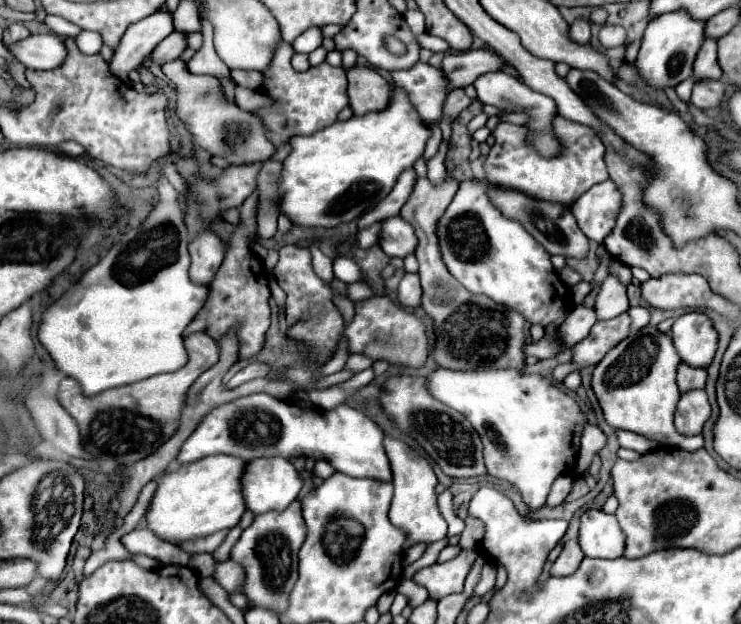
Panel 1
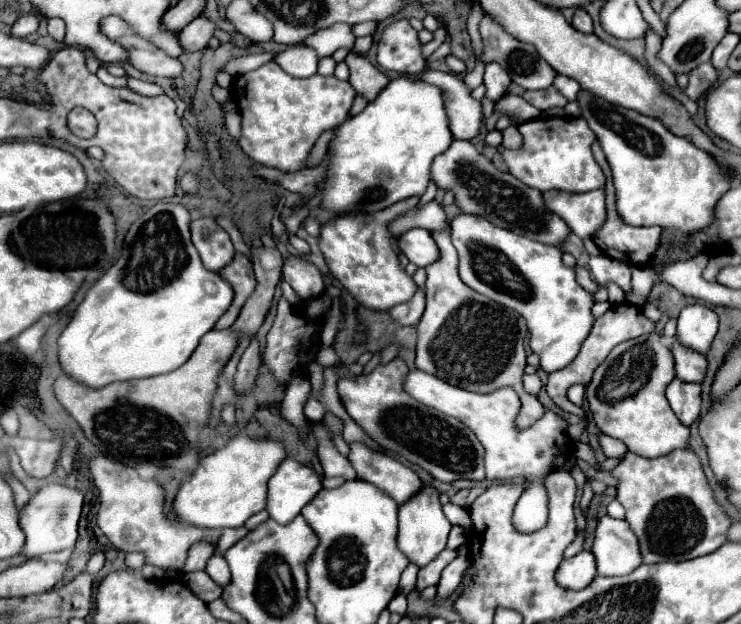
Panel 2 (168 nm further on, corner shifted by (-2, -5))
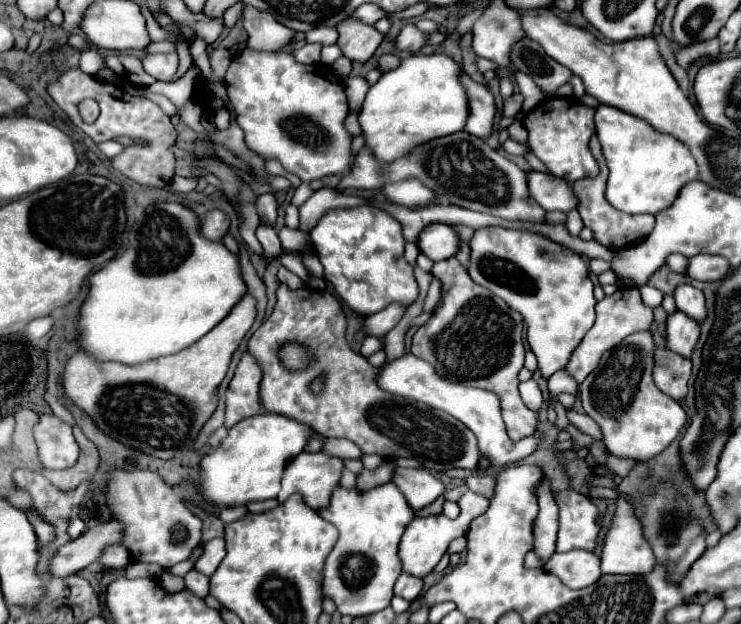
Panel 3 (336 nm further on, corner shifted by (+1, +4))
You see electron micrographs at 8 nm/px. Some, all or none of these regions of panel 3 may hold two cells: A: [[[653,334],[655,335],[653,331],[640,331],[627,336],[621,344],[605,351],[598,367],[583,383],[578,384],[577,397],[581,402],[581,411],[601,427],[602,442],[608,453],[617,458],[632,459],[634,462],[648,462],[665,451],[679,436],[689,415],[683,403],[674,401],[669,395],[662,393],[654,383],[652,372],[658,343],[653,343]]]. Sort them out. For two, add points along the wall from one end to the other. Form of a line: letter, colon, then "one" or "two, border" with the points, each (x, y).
A: one

